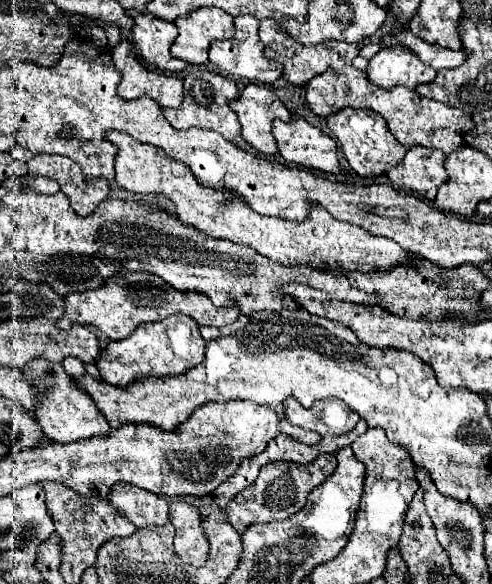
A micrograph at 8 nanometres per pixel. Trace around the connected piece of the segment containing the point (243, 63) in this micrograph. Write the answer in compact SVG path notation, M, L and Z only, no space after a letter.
M239 16L233 20L235 24L235 38L233 40L217 40L209 48L209 62L215 64L221 74L225 76L237 76L237 78L247 78L253 82L261 84L271 84L283 74L283 64L269 60L265 56L265 46L259 40L259 20L255 16Z

